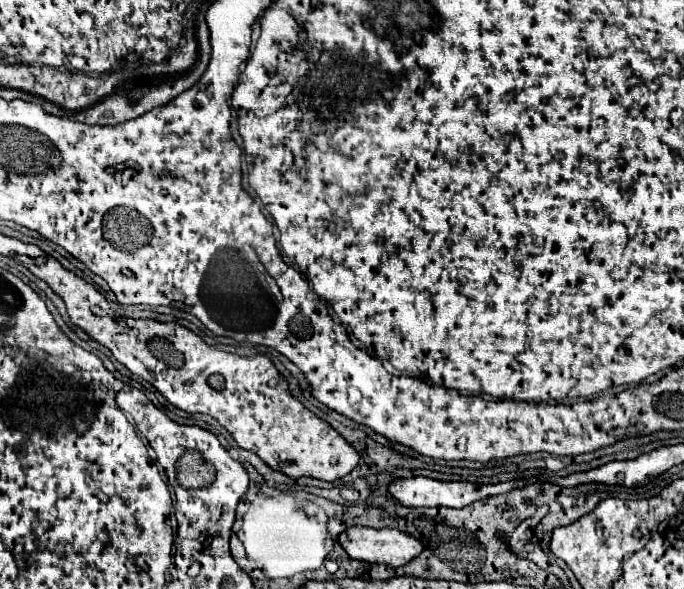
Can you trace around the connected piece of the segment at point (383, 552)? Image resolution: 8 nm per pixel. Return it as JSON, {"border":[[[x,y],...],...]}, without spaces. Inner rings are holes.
{"border":[[[349,527],[339,535],[341,547],[351,559],[399,567],[423,551],[423,543],[399,529]]]}

